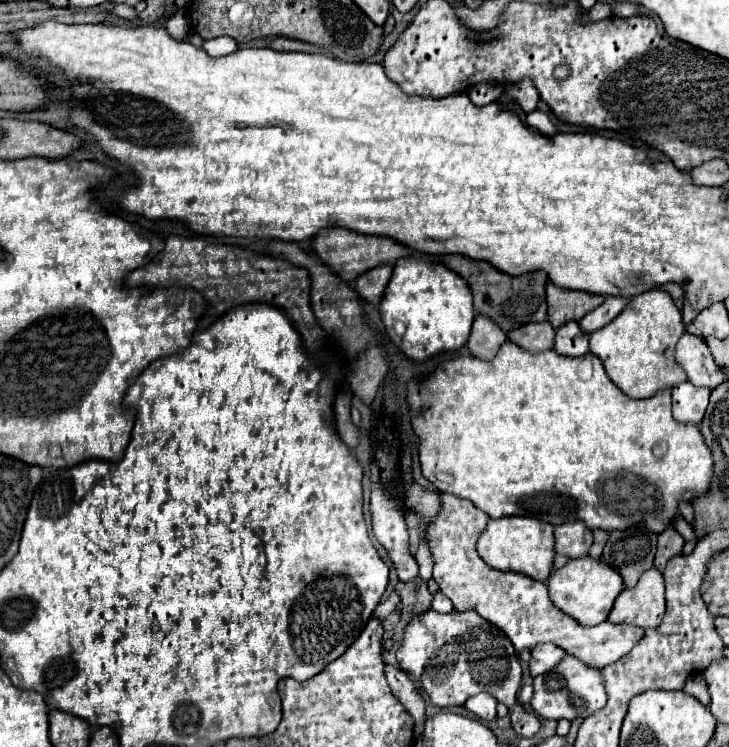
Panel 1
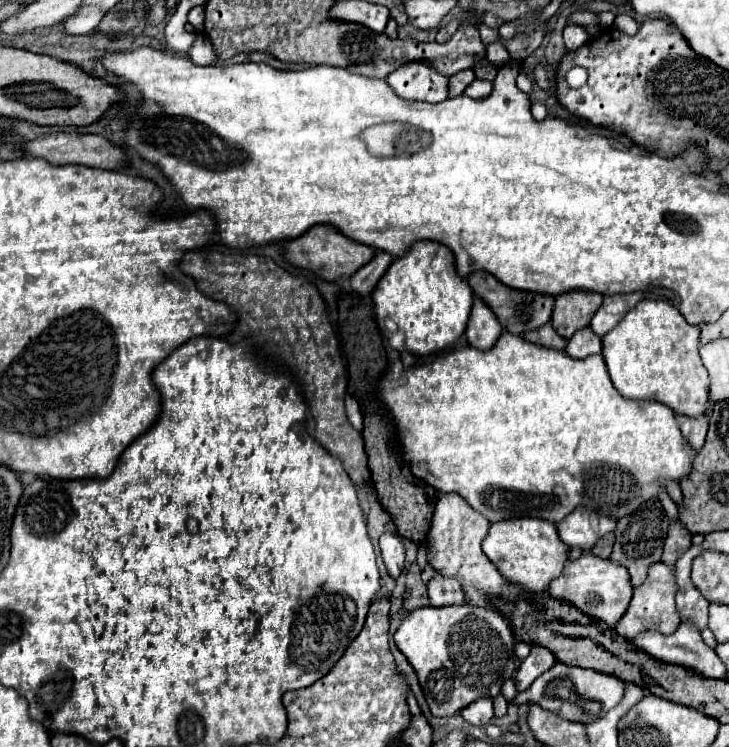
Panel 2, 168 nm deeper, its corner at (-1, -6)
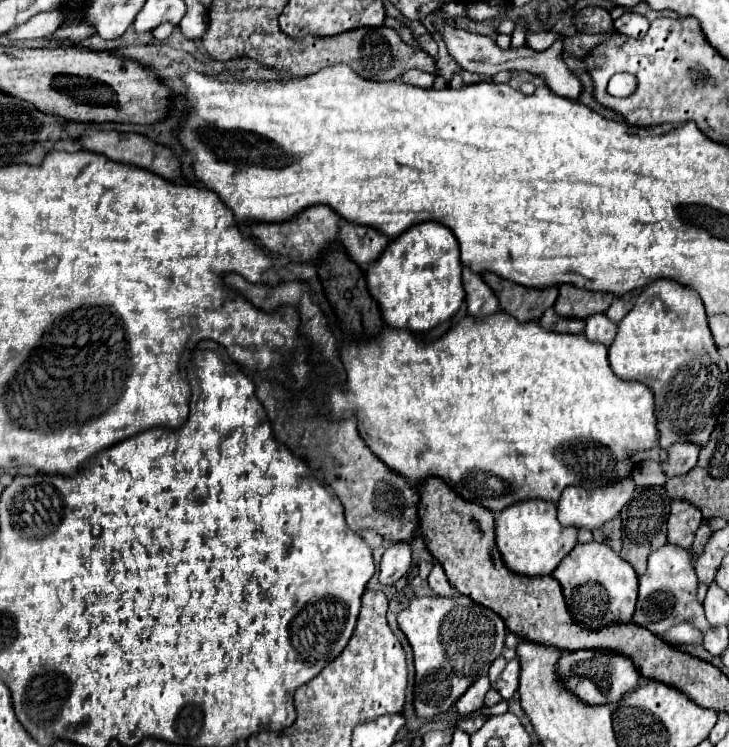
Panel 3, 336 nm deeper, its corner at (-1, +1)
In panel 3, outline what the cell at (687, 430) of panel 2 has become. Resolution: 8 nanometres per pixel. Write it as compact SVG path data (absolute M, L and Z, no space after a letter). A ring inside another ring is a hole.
M682 440L674 442L668 448L668 462L662 464L666 476L680 476L680 474L686 474L688 470L692 470L698 462L698 452L700 452L698 444L682 442Z

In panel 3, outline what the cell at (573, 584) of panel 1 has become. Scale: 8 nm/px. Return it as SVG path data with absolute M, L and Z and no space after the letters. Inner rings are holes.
M590 542L576 544L576 548L556 566L552 576L564 590L566 604L572 616L586 626L606 626L610 622L630 622L638 596L638 576L634 568L622 560L610 546Z

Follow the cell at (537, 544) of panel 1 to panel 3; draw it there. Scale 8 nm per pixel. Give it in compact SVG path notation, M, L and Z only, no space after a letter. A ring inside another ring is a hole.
M546 500L518 502L494 516L496 546L508 570L522 576L546 576L576 546L576 528L564 528L556 518L556 504Z

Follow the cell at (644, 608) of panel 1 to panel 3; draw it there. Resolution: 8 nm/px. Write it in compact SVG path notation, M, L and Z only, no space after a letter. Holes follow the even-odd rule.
M666 544L656 552L652 552L648 558L648 570L644 576L640 576L638 602L632 620L656 636L664 634L664 630L684 620L694 620L694 624L700 630L708 630L712 626L708 624L702 606L696 602L696 588L698 588L698 580L688 550Z

